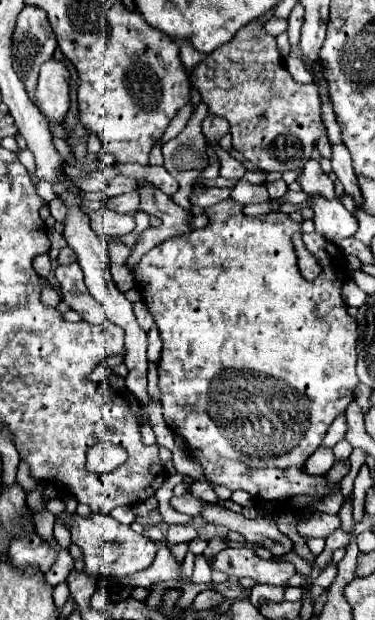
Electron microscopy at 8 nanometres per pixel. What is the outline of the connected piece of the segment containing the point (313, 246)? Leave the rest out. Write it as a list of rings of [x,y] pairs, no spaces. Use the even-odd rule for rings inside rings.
[[[229,198],[205,208],[205,216],[209,218],[205,228],[167,238],[151,248],[133,270],[141,298],[163,338],[163,352],[157,364],[163,416],[169,428],[185,440],[185,452],[201,462],[205,476],[213,484],[231,490],[253,488],[257,502],[285,502],[299,494],[331,496],[333,490],[325,476],[309,476],[305,462],[323,442],[331,422],[339,414],[345,414],[359,384],[355,372],[357,320],[347,314],[347,304],[341,298],[341,286],[347,278],[345,260],[335,244],[317,232],[301,232],[301,224],[293,222],[285,212],[245,216],[243,204]],[[293,234],[301,234],[307,250],[321,266],[321,274],[315,280],[305,280],[299,272]],[[185,404],[195,404],[197,410],[187,414],[183,410]],[[239,414],[269,414],[271,418],[283,418],[287,414],[291,426],[285,426],[285,436],[261,432],[259,448],[251,448],[251,452],[233,444],[229,452],[229,440],[221,432],[221,422]]]

